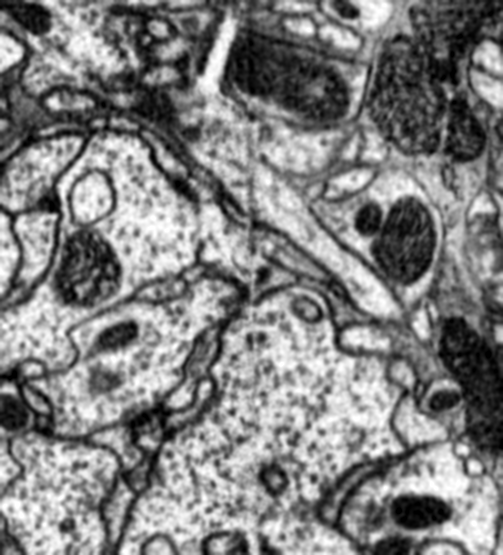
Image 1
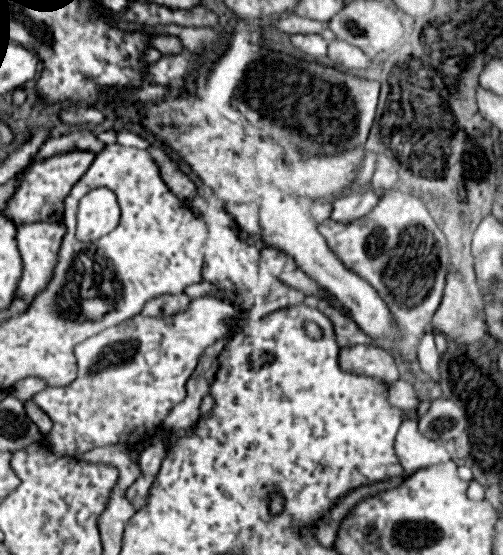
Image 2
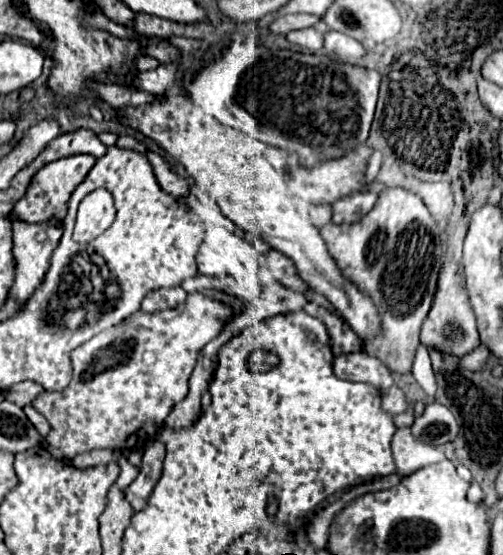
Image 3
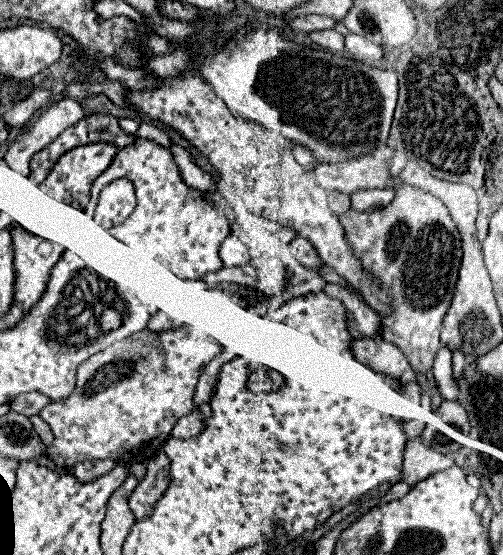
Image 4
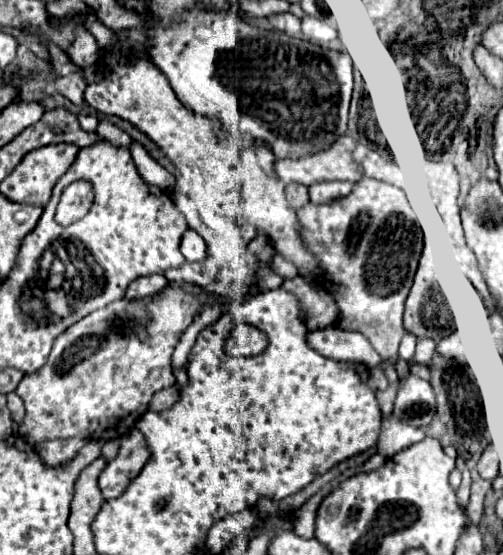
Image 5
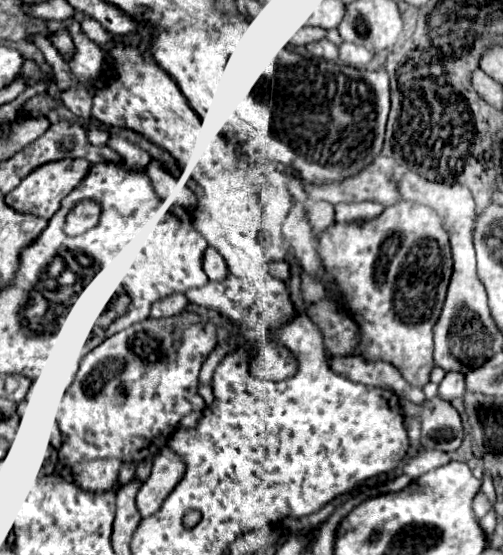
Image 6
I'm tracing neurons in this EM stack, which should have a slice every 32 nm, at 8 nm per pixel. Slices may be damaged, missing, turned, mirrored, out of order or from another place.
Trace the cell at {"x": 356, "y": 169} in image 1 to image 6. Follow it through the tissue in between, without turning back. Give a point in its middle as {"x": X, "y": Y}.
{"x": 349, "y": 212}

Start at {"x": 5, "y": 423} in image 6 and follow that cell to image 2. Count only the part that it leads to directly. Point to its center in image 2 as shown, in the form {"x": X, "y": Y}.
{"x": 9, "y": 428}

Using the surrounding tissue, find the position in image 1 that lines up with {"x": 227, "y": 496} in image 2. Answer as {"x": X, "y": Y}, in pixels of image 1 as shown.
{"x": 227, "y": 478}

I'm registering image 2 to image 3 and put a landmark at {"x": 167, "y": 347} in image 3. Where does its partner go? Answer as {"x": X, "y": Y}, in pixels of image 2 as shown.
{"x": 167, "y": 350}

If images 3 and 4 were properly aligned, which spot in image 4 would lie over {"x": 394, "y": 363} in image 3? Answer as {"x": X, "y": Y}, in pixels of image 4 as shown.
{"x": 415, "y": 354}

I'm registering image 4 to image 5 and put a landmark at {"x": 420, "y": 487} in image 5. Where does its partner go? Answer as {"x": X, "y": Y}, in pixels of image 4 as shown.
{"x": 441, "y": 515}

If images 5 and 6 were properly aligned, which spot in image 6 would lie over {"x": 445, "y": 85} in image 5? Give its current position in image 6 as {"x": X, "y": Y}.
{"x": 451, "y": 112}

